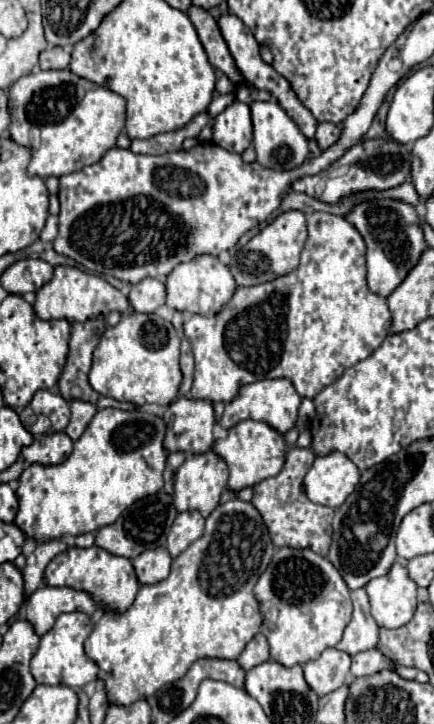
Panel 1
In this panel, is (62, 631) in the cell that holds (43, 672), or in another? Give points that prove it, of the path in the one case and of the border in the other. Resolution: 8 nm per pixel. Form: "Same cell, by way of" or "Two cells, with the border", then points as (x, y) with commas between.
Same cell, by way of (55, 665), (66, 660)

